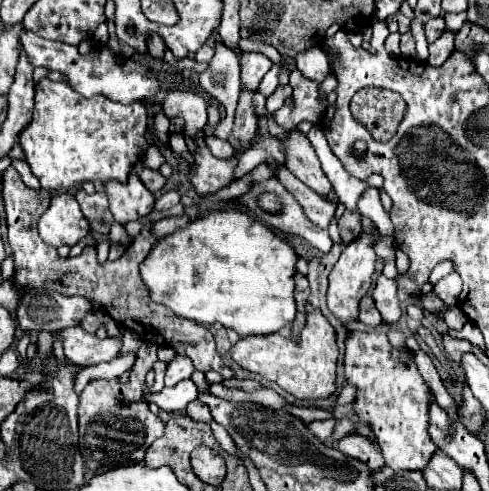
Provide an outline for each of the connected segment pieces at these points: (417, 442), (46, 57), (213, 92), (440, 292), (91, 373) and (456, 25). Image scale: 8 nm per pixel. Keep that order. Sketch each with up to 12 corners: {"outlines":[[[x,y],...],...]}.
{"outlines":[[[352,331],[344,373],[386,467],[420,471],[436,451],[430,389],[412,351]],[[32,31],[20,41],[34,67],[68,77],[84,97],[154,99],[158,79],[122,73],[106,49],[76,47]],[[214,31],[214,57],[198,83],[224,107],[214,135],[228,141],[240,97],[238,55]],[[450,273],[434,285],[446,305],[458,301],[462,281]],[[136,355],[86,367],[76,379],[76,393],[92,379],[114,379],[134,365]],[[446,12],[446,27],[456,32],[467,21],[467,12]]]}

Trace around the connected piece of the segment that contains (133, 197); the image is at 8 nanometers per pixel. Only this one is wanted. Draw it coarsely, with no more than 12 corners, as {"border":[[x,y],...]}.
{"border":[[136,169],[126,183],[106,181],[110,211],[116,223],[144,217],[154,195]]}

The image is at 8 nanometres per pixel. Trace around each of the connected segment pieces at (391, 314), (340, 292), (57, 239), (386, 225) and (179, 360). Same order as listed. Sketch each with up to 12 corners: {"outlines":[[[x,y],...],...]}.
{"outlines":[[[384,275],[376,279],[372,299],[384,323],[400,319],[396,283]],[[374,237],[348,245],[328,281],[328,309],[350,325],[372,285]],[[72,193],[52,197],[38,221],[46,245],[74,245],[90,233]],[[378,189],[358,199],[358,211],[370,217],[386,237],[394,235],[388,211]],[[174,357],[166,369],[166,387],[192,377],[188,357]]]}

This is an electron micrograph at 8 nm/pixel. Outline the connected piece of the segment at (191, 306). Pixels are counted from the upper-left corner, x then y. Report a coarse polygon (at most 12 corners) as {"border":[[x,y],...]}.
{"border":[[240,209],[158,239],[154,303],[240,337],[296,315],[296,251]]}

